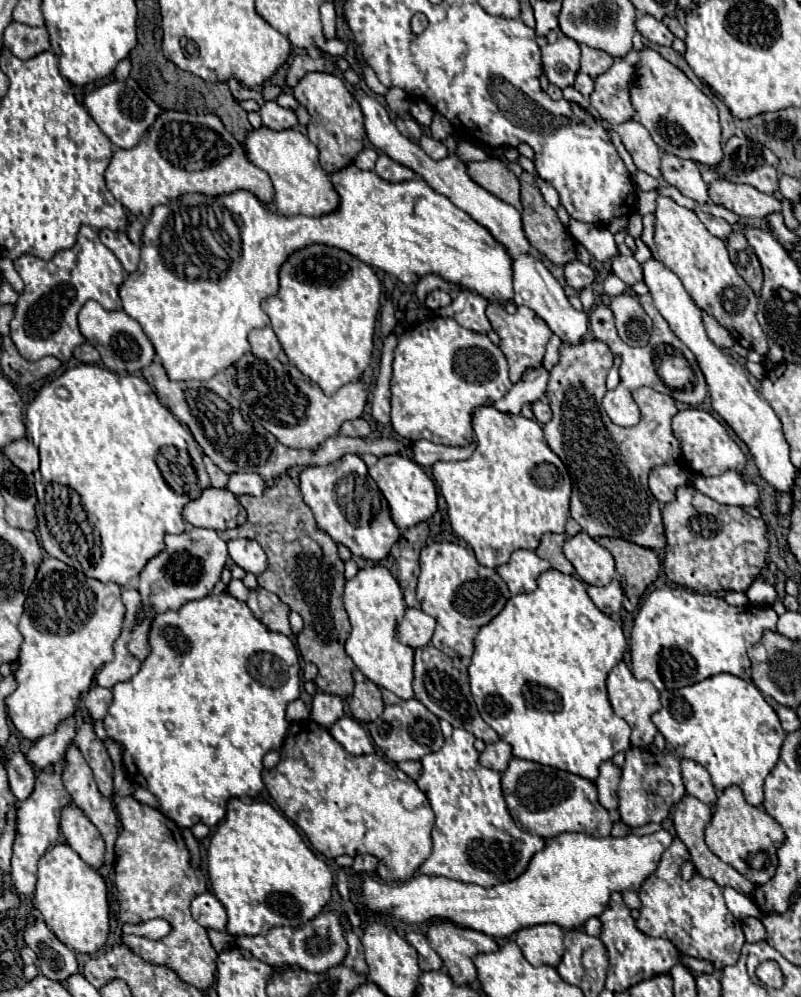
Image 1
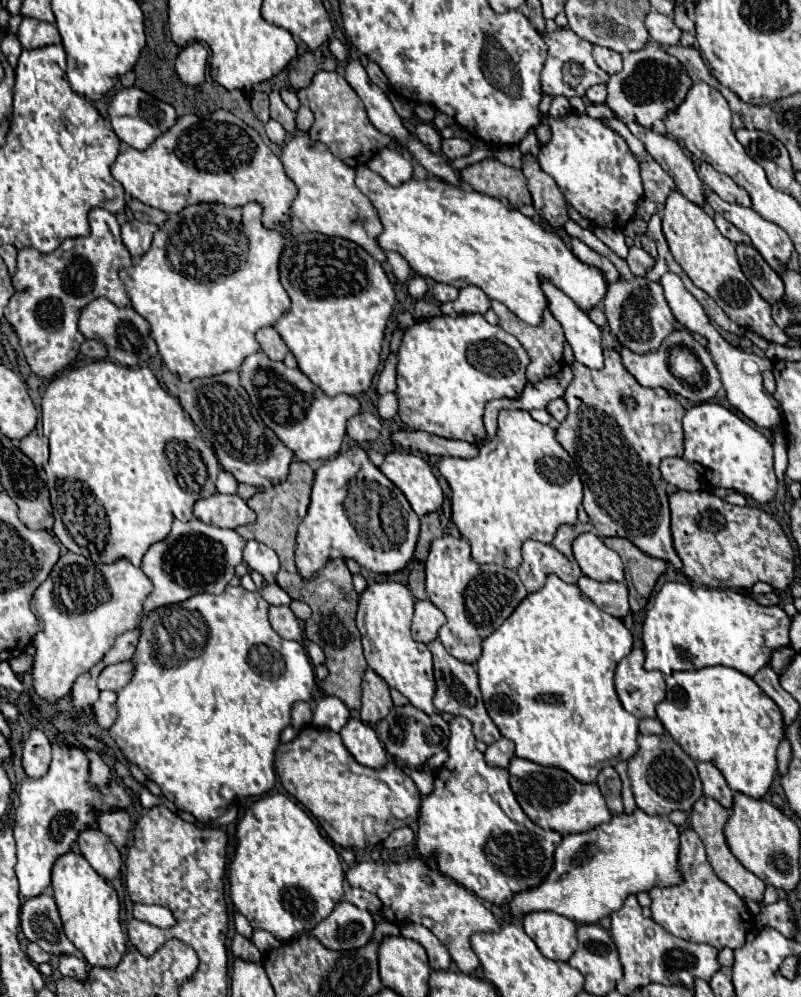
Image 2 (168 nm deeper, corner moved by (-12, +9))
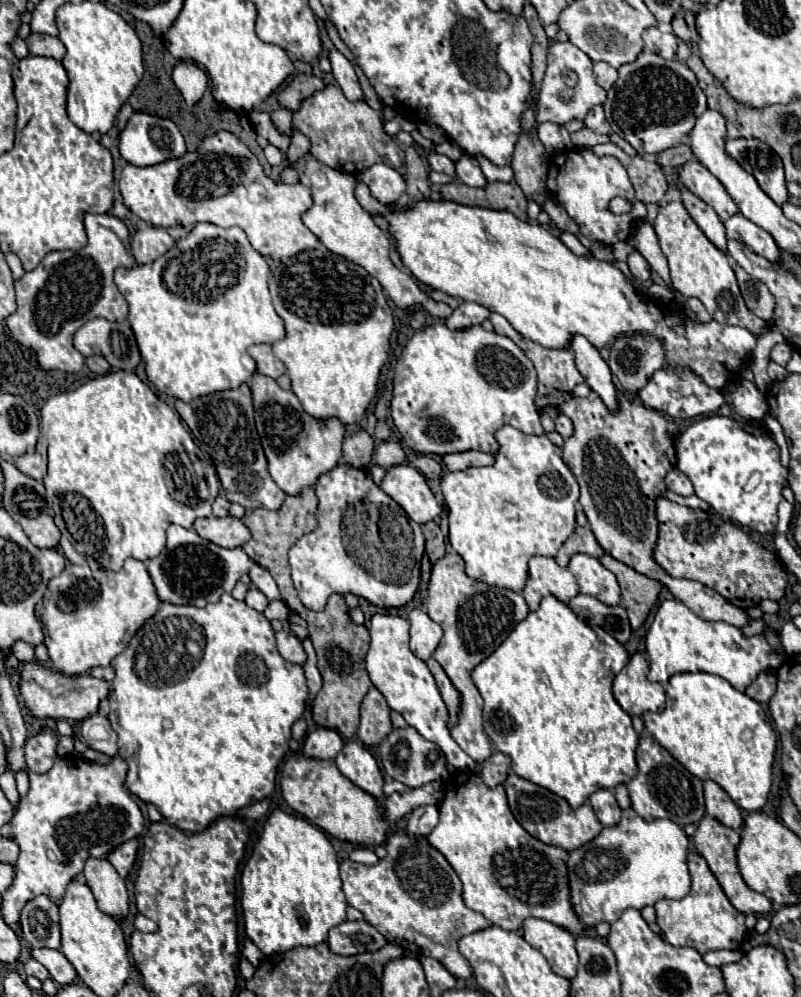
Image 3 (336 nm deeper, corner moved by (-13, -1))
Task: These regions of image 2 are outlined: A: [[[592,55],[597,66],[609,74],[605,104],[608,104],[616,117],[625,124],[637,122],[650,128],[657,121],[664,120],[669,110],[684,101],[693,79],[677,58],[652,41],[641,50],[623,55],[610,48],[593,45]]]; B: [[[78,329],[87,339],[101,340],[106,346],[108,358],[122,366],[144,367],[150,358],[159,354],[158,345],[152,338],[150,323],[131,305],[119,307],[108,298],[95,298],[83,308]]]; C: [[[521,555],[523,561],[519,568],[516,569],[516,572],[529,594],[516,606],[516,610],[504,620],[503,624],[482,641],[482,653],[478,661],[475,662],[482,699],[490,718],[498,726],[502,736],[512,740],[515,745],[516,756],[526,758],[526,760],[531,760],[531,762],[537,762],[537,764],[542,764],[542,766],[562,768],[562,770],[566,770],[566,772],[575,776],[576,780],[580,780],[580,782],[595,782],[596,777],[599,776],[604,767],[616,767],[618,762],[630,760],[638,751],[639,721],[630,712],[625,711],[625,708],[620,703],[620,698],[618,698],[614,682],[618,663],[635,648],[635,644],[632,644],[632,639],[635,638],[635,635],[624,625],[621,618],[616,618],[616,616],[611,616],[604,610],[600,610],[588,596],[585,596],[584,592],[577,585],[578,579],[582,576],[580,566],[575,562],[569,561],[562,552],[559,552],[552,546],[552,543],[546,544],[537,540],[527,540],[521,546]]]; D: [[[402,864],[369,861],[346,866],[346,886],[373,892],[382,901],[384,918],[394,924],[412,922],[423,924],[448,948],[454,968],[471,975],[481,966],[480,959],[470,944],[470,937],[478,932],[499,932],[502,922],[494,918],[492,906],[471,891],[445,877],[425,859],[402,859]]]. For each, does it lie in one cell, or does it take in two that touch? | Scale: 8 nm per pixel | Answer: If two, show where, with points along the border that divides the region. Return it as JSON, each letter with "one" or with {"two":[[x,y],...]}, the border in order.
{"A":{"two":[[623,55],[620,70],[609,75]]},"B":"one","C":{"two":[[576,584],[565,581],[551,572],[539,589],[529,593]]},"D":"one"}

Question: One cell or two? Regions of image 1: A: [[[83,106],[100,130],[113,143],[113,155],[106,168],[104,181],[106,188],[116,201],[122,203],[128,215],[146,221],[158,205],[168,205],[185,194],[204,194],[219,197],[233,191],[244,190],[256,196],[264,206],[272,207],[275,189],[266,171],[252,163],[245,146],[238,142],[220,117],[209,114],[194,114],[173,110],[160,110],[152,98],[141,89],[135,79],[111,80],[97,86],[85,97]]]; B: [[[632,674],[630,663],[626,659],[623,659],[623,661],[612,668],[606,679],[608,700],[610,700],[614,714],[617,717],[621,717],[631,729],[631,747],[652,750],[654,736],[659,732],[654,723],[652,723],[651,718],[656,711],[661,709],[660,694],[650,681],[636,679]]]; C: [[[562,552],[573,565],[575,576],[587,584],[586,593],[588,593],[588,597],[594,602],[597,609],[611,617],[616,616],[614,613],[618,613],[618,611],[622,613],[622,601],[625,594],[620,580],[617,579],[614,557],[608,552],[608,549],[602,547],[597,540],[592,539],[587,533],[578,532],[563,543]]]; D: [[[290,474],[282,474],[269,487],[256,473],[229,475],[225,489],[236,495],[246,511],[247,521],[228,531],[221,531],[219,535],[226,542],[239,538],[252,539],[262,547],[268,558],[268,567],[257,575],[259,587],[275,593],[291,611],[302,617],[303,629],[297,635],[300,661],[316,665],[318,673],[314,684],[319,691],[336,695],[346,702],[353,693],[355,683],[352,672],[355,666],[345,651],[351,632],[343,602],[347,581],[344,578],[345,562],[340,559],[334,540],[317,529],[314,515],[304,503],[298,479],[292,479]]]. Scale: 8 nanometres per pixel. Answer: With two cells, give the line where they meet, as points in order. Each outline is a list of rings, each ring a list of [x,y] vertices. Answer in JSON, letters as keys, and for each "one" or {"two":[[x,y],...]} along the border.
{"A":{"two":[[161,110],[134,146],[129,149],[114,148]]},"B":"one","C":{"two":[[616,578],[604,585],[587,586]]},"D":{"two":[[266,487],[260,496],[244,494],[237,497]]}}

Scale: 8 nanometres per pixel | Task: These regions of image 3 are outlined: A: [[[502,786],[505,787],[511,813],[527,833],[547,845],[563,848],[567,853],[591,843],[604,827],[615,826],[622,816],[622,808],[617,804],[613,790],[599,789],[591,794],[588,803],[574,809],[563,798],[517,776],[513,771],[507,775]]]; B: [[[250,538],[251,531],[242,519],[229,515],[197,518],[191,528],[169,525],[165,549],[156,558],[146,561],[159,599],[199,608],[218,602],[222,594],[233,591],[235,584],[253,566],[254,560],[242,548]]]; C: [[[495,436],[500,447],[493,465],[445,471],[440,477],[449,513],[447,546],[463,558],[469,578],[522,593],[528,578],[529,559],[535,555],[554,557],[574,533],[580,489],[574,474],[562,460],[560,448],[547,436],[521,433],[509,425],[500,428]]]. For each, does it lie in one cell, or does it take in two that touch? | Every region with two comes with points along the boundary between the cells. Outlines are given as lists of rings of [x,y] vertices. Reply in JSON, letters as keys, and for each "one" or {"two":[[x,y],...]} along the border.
{"A":{"two":[[589,803],[594,815],[603,827]]},"B":{"two":[[191,527],[203,538],[213,543],[223,547],[241,547]]},"C":"one"}

